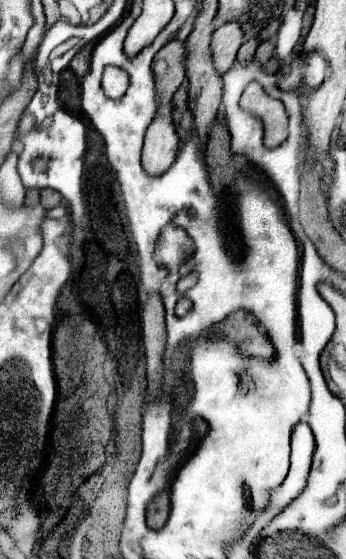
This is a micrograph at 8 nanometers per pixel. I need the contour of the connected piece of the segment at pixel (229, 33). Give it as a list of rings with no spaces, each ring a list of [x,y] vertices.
[[[227,22],[213,32],[211,50],[213,50],[213,60],[215,60],[217,72],[225,74],[235,64],[237,50],[243,42],[245,42],[245,34],[243,34],[239,22]]]

